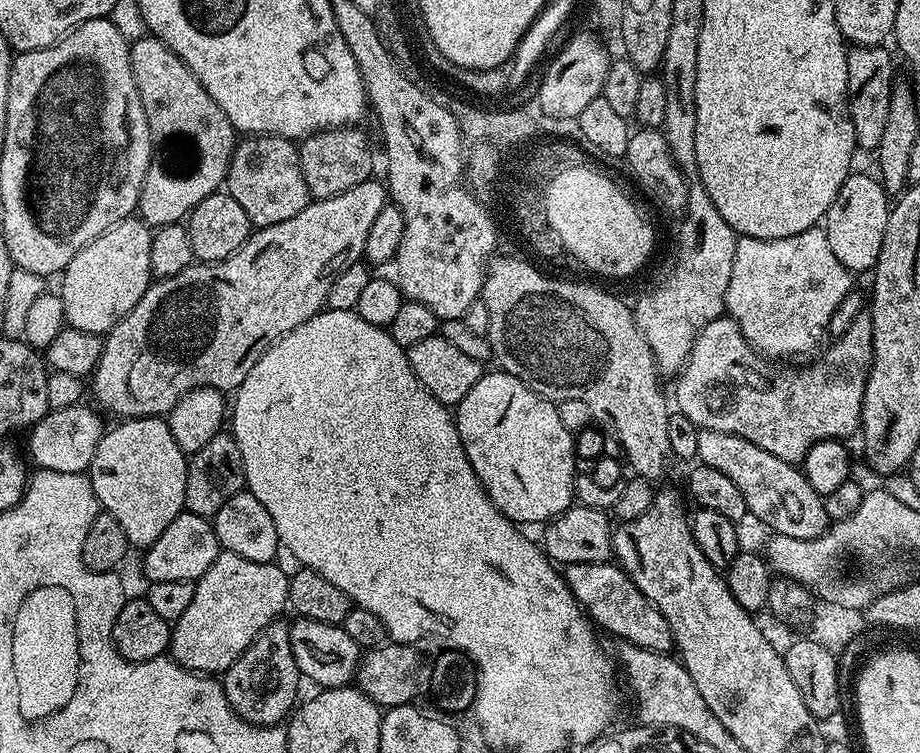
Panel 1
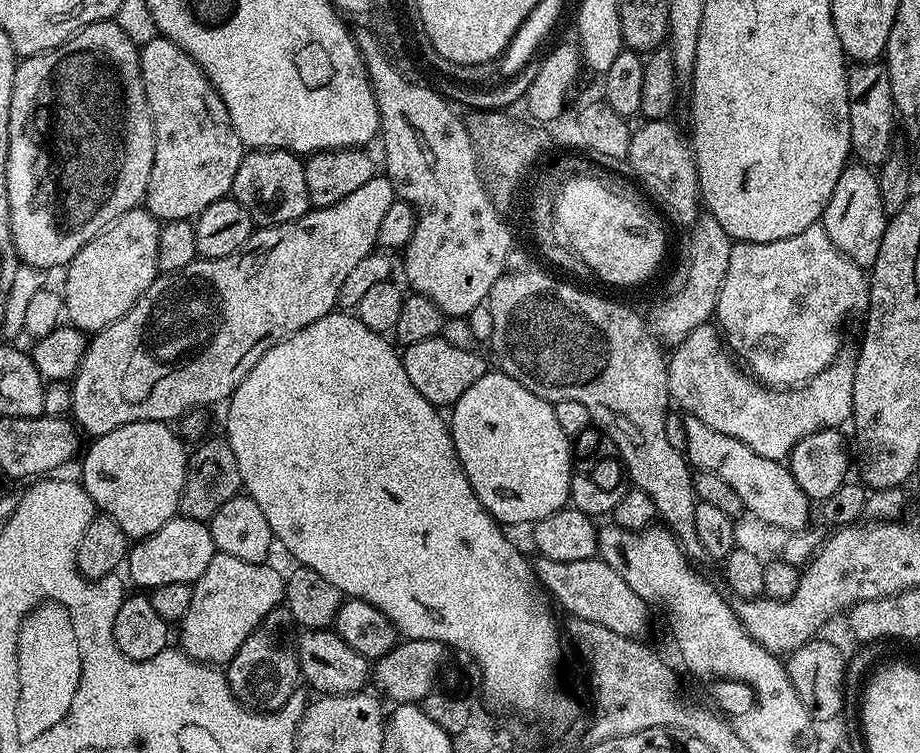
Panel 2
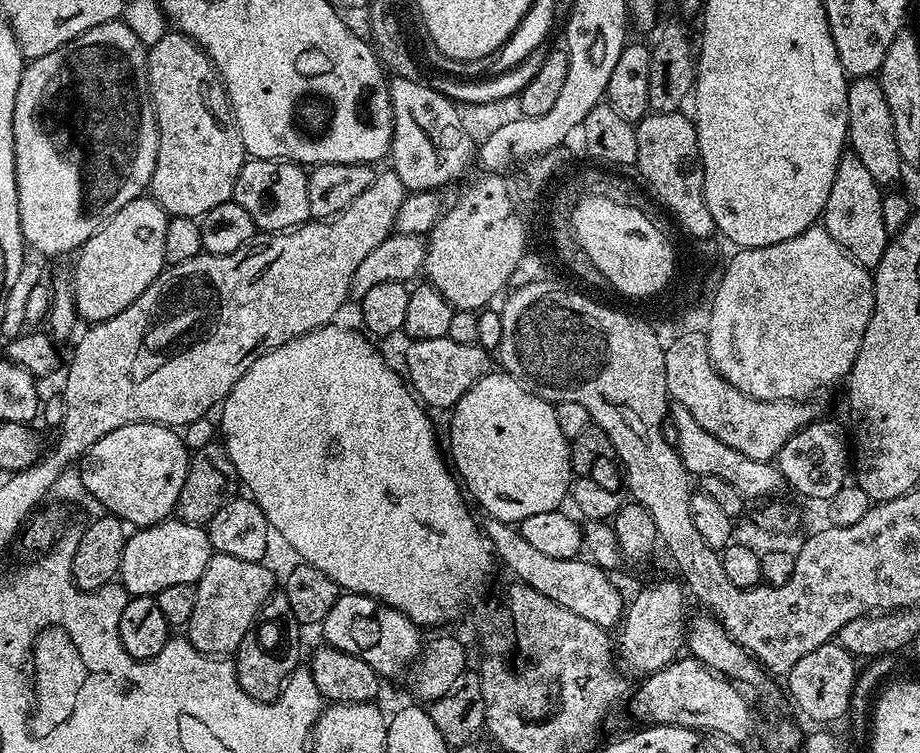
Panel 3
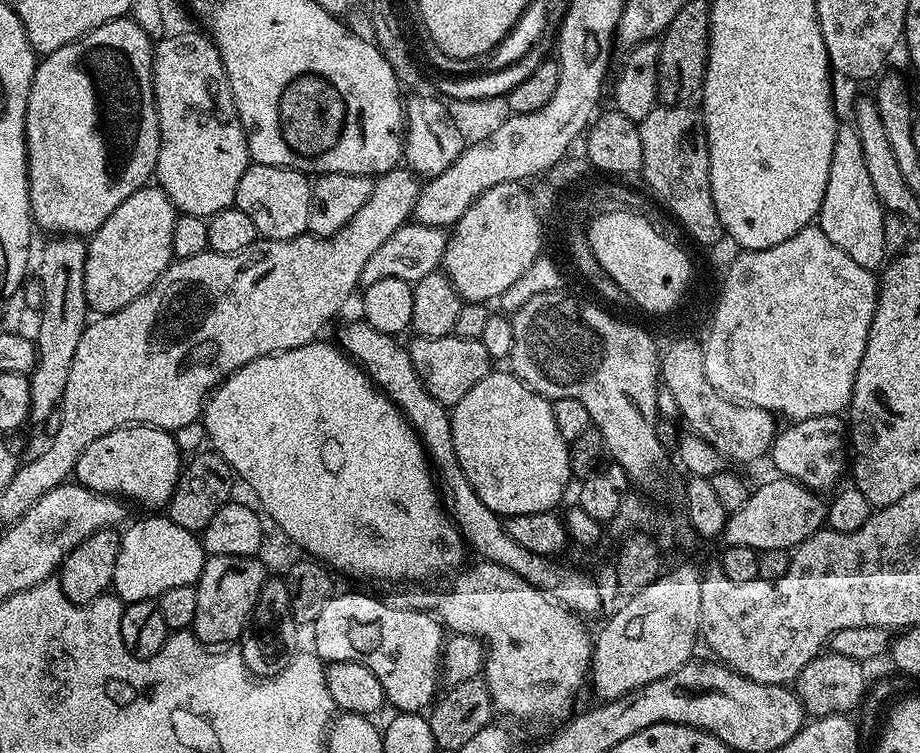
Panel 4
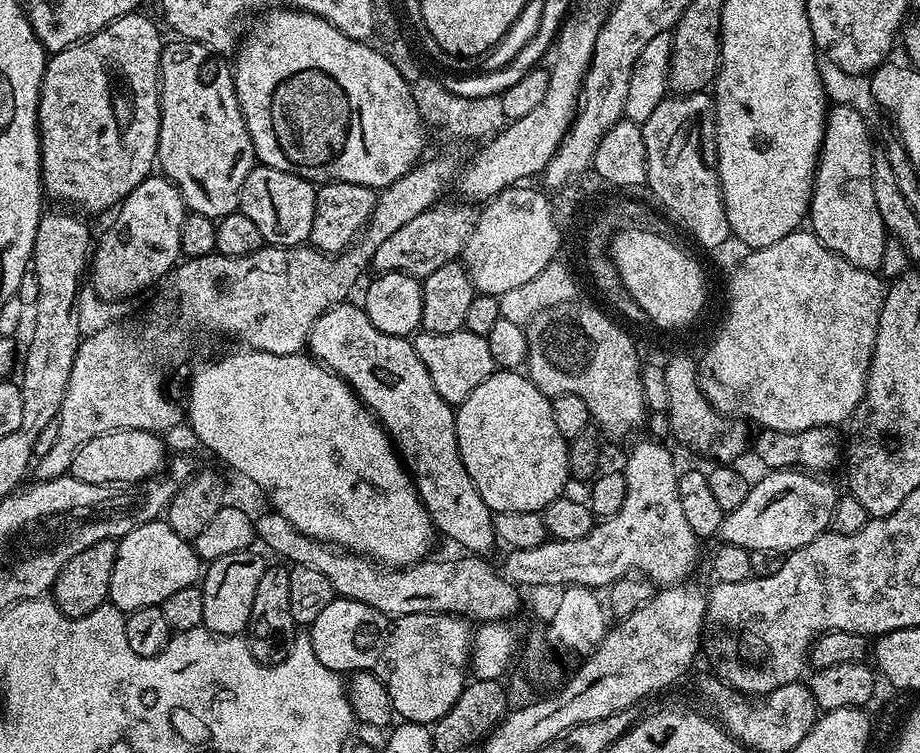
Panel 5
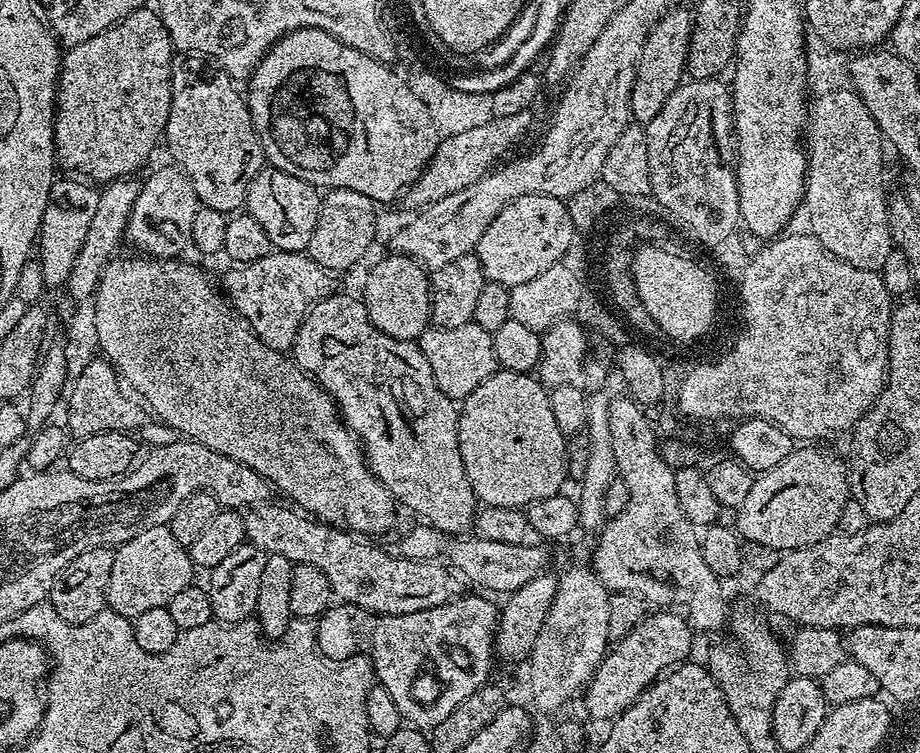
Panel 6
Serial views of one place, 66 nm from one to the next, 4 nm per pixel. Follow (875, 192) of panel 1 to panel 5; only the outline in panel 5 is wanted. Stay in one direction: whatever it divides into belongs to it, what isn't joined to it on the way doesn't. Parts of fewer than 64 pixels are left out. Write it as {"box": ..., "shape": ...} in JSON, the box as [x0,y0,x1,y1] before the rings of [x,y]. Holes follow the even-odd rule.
{"box":[810,104,886,270],"shape":[[[840,104],[837,108],[829,107],[824,118],[824,141],[820,147],[816,179],[812,182],[810,231],[832,252],[846,258],[854,266],[869,270],[879,269],[882,262],[882,246],[886,239],[882,214],[878,214],[878,206],[874,202],[873,155],[872,136],[868,133],[868,124],[864,121],[863,114],[848,104]]]}

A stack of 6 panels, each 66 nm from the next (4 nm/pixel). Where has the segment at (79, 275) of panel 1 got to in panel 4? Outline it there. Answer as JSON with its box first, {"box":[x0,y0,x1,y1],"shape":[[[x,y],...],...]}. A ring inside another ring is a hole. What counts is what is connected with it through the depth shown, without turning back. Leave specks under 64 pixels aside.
{"box":[84,186,177,313],"shape":[[[145,186],[130,194],[130,198],[102,222],[100,229],[91,233],[87,241],[84,289],[86,302],[93,313],[122,310],[158,282],[174,259],[172,243],[177,215],[176,207],[159,186]]]}

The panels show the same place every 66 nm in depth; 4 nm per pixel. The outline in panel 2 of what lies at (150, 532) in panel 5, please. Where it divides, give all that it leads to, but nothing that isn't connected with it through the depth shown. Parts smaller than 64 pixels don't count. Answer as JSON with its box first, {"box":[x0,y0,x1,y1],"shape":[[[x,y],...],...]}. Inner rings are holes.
{"box":[126,514,216,590],"shape":[[[177,514],[173,520],[166,522],[162,530],[135,541],[129,547],[126,557],[127,579],[137,584],[137,589],[151,590],[158,586],[167,586],[170,582],[195,584],[196,579],[210,566],[210,558],[216,555],[214,538],[207,523],[203,520],[191,520]]]}

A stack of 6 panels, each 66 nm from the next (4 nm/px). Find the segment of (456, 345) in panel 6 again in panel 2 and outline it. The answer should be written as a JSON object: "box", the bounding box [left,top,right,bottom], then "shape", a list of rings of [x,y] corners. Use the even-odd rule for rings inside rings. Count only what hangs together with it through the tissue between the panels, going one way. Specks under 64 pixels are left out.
{"box":[402,335,490,410],"shape":[[[443,335],[434,338],[426,338],[426,342],[414,342],[403,349],[402,359],[406,366],[406,375],[410,382],[414,382],[414,388],[426,402],[435,404],[437,408],[444,410],[456,404],[478,378],[482,378],[490,370],[479,351],[462,350],[462,346],[454,346],[451,342],[446,342]]]}

